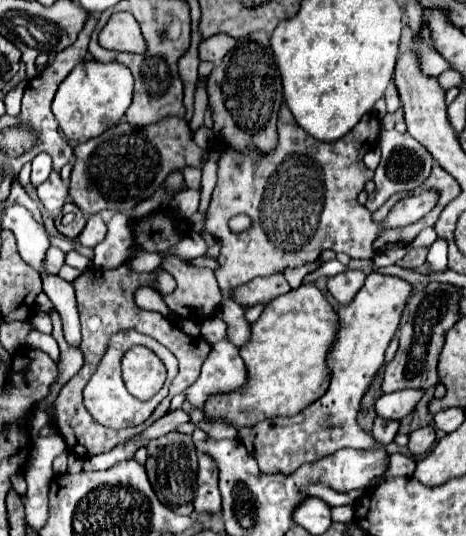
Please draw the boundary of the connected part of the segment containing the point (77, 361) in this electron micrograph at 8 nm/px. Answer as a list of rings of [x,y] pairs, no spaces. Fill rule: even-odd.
[[[53,308],[51,312],[49,312],[49,316],[51,316],[51,320],[53,320],[53,328],[55,328],[55,340],[57,340],[57,344],[59,344],[59,348],[61,348],[61,360],[59,360],[59,378],[57,378],[57,382],[51,386],[51,390],[49,390],[49,396],[47,398],[43,398],[43,402],[39,402],[37,404],[37,408],[35,410],[47,410],[47,406],[57,398],[57,394],[59,394],[59,390],[63,388],[63,384],[65,382],[69,382],[79,370],[81,370],[81,366],[83,366],[83,354],[81,354],[81,350],[75,350],[75,348],[69,348],[67,346],[67,342],[63,340],[63,332],[61,332],[61,320],[59,320],[59,312]]]

